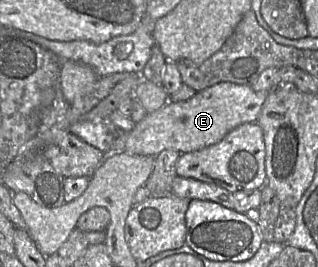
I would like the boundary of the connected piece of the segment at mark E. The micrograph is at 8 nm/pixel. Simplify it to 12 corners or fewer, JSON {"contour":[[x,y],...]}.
{"contour":[[221,82],[168,101],[112,153],[156,157],[219,143],[267,96]]}

